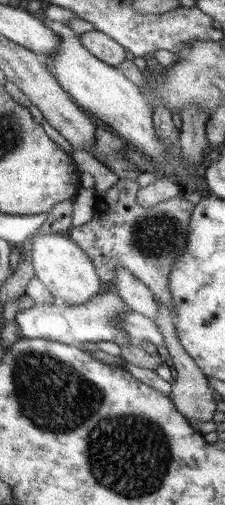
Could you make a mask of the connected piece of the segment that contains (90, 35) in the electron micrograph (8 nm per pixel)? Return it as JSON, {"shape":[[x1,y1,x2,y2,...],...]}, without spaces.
{"shape":[[87,31,80,38,80,43,91,52,95,57,104,61,107,65,118,68,127,57,127,51,108,37,105,33,99,31]]}

